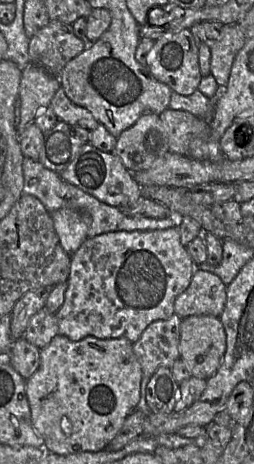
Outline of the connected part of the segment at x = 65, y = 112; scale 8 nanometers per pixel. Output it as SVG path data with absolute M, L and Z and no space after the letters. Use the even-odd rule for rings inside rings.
M62 87L53 96L49 107L59 120L70 125L77 125L92 131L100 124L86 108L74 104Z

